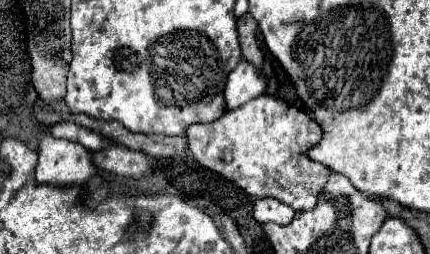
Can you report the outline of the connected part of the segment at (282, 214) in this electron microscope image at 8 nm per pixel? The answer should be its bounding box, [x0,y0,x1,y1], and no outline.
[253,198,295,224]

